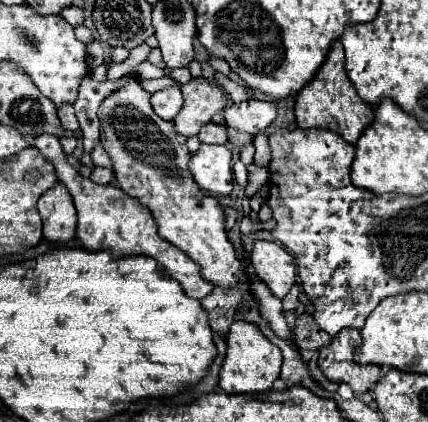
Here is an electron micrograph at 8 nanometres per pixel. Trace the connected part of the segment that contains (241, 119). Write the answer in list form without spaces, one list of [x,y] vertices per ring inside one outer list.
[[[245,100],[225,108],[225,122],[241,132],[257,134],[265,130],[277,116],[277,104],[267,100]]]

